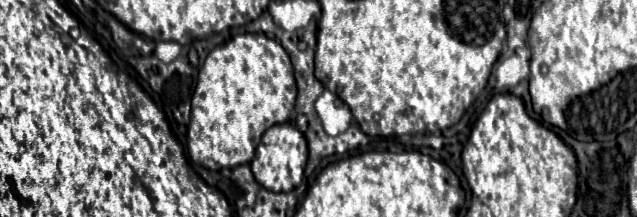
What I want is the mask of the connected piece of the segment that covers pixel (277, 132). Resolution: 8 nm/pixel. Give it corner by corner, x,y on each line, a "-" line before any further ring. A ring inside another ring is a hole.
274,124
262,136
256,148
256,158
250,162
254,178
258,184
272,192
290,192
304,180
304,169
308,159
306,136
296,128
296,124

